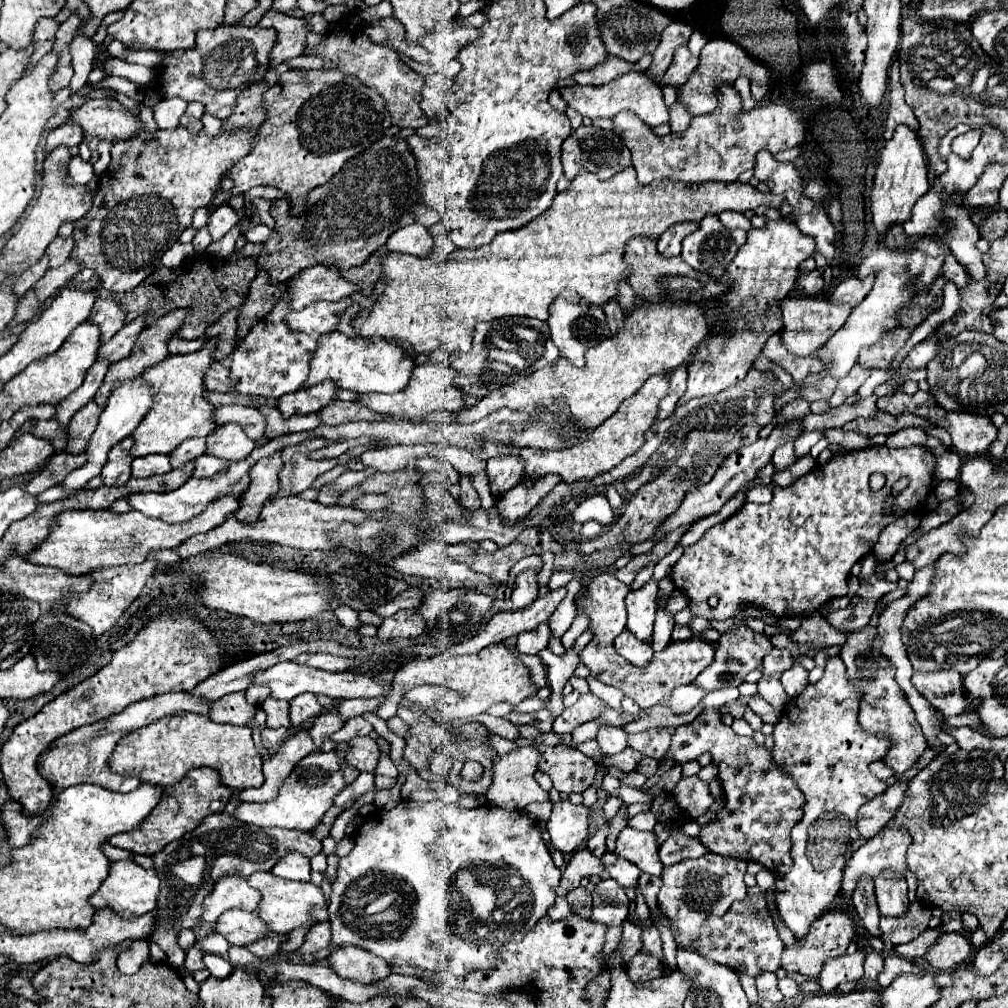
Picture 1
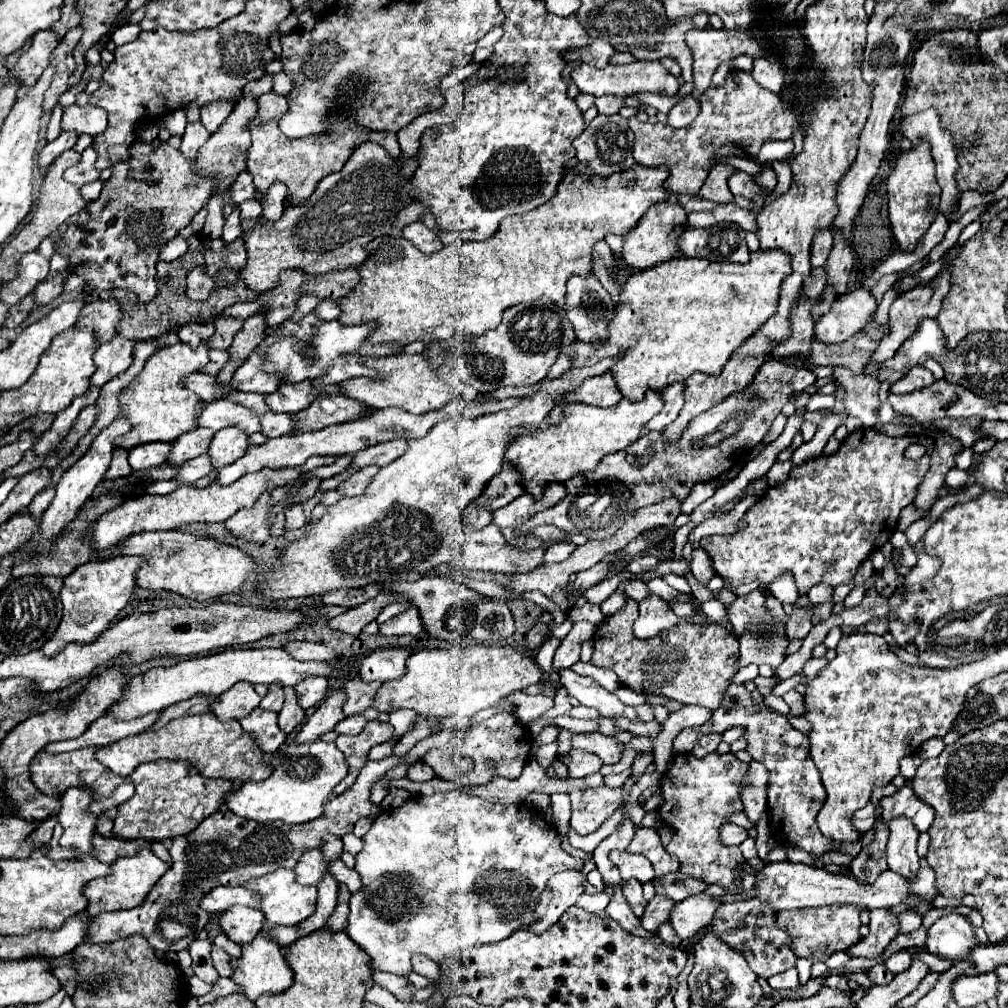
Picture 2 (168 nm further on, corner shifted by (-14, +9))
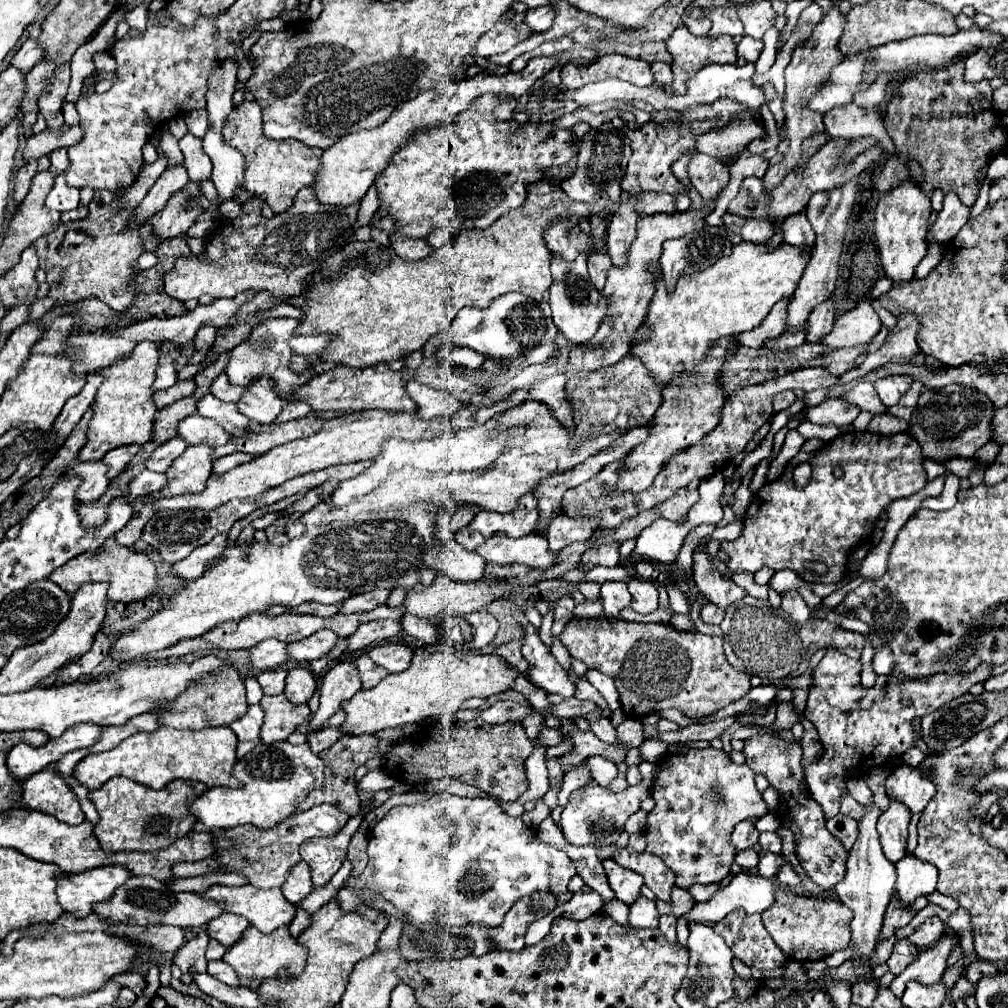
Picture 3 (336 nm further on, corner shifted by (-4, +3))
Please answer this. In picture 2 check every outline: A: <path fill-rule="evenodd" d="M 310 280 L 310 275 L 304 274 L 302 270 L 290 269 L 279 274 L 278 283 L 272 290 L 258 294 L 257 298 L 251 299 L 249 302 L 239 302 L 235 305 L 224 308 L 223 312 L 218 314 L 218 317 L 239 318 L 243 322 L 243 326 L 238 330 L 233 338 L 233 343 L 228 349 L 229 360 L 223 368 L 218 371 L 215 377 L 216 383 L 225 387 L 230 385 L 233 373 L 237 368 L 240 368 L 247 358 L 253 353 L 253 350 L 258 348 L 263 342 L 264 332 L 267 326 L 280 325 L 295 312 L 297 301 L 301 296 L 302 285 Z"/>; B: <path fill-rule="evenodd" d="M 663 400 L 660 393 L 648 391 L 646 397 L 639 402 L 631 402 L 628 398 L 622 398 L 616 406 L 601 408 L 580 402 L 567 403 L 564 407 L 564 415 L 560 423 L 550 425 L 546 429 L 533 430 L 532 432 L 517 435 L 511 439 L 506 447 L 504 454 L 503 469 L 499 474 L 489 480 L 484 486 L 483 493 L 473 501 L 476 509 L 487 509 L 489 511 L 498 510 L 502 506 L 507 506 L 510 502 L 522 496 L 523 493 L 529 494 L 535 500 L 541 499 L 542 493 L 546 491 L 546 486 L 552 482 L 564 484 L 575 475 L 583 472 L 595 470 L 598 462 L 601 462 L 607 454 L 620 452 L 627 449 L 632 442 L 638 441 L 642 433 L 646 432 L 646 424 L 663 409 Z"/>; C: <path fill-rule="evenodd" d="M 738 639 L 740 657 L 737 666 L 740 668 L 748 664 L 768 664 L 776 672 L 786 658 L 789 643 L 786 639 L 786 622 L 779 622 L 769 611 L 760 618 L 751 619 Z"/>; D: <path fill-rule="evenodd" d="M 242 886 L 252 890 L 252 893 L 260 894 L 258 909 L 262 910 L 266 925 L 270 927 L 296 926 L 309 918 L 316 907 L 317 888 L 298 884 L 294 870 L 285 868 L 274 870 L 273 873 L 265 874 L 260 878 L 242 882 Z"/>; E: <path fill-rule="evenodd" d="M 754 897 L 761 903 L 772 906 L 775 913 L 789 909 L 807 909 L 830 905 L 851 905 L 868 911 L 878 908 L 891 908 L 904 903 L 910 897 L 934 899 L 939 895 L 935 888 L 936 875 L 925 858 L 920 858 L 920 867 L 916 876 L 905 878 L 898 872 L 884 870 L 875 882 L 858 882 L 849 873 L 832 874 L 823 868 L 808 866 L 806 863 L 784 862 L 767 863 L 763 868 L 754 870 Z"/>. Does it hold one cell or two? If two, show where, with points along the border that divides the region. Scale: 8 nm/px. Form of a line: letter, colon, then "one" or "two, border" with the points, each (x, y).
A: two, border (242, 321), (254, 313), (262, 313), (264, 322), (267, 325)
B: two, border (504, 461), (516, 471), (519, 477), (519, 486), (524, 492)
C: one
D: one
E: one

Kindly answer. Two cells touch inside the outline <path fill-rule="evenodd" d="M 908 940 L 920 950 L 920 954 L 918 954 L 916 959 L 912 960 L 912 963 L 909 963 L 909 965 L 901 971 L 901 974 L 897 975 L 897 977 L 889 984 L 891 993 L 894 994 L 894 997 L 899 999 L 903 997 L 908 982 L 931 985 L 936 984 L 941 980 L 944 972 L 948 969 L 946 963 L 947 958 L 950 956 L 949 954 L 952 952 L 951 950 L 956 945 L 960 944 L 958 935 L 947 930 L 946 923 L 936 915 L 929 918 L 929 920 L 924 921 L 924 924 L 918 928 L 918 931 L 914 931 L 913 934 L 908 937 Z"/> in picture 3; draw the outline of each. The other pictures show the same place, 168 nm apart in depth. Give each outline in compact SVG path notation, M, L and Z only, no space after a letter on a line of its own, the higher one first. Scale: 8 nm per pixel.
M935 915L924 921L918 931L914 931L908 937L908 940L918 950L922 951L932 948L933 945L937 944L938 940L942 939L942 936L945 936L945 933L947 933L946 923Z
M947 930L945 936L942 936L932 948L920 951L916 959L912 960L912 963L909 963L889 984L889 990L894 997L899 999L903 997L908 982L931 985L941 980L948 969L947 958L951 950L959 944L958 935Z

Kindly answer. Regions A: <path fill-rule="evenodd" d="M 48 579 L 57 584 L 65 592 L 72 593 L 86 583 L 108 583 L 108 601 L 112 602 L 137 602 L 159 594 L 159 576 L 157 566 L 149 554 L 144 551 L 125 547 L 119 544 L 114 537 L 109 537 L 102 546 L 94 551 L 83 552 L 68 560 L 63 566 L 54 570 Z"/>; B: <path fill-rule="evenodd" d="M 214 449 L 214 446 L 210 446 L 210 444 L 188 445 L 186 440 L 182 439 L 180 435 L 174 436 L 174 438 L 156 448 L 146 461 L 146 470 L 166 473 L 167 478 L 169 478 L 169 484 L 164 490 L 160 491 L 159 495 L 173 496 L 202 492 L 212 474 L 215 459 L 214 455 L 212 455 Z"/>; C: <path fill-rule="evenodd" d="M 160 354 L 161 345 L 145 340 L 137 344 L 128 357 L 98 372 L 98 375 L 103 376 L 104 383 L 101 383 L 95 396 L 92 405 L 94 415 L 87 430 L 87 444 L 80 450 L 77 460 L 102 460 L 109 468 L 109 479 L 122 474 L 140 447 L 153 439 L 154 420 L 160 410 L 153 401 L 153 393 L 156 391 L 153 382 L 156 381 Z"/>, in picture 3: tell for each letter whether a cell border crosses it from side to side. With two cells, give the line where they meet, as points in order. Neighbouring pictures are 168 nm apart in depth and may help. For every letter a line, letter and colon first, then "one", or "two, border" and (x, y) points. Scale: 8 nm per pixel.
A: one
B: two, border (188, 445), (172, 462), (167, 473)
C: two, border (140, 446), (137, 443), (120, 445), (107, 451), (102, 456), (102, 459)

